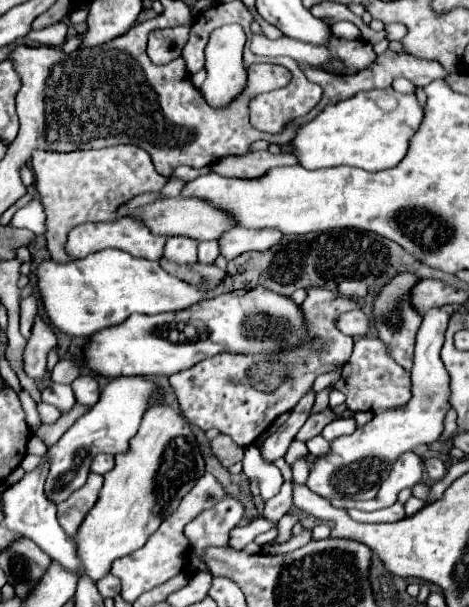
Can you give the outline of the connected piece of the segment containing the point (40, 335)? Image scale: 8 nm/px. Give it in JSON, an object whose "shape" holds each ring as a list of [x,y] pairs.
{"shape":[[[37,314],[35,324],[31,328],[31,338],[27,340],[25,352],[23,352],[23,362],[25,362],[25,372],[27,376],[41,380],[47,376],[47,352],[57,344],[57,336],[53,328]]]}

